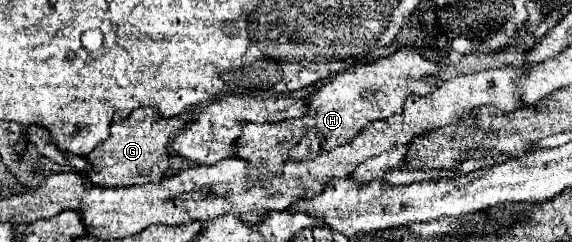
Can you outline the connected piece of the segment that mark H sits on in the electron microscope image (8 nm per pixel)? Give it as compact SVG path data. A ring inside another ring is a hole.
M406 47L372 63L356 63L350 71L336 75L328 85L320 87L312 95L312 107L308 107L300 119L244 127L236 145L238 157L252 163L252 167L272 167L272 171L280 171L280 163L286 163L288 159L312 159L318 157L320 151L336 149L348 139L354 139L368 123L400 113L408 95L428 95L434 91L436 87L426 85L422 77L436 75L438 79L440 67L436 61L446 59L446 53L438 55L430 47ZM366 89L372 91L368 99L362 97Z

